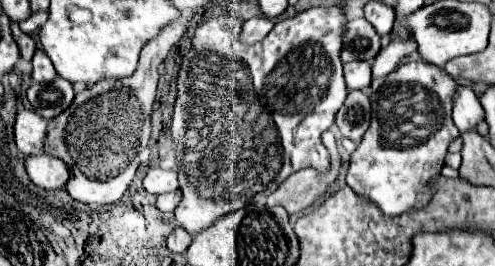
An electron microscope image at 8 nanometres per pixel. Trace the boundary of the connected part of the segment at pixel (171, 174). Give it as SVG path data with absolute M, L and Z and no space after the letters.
M149 169L149 173L143 179L143 189L153 193L153 195L169 193L169 191L175 191L177 187L179 187L179 183L177 183L177 173L175 171Z

